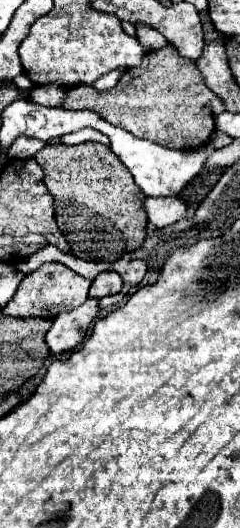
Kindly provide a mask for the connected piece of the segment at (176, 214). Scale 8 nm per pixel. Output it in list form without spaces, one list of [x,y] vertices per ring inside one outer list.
[[[147,197],[145,211],[147,211],[147,219],[155,227],[163,229],[163,227],[173,225],[175,221],[179,221],[187,215],[187,201],[181,197],[165,197],[165,199]]]

